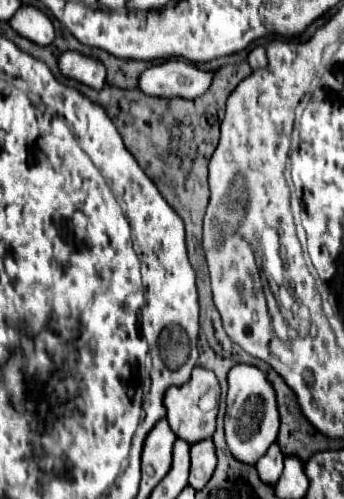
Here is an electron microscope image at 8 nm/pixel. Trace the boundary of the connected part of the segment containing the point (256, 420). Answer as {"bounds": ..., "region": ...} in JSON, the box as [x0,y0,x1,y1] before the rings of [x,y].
{"bounds":[225,363,279,463],"region":[[[239,363],[229,371],[229,391],[227,391],[227,417],[225,417],[225,437],[231,455],[243,459],[243,463],[257,463],[279,433],[279,409],[273,385],[267,373],[255,365]]]}

